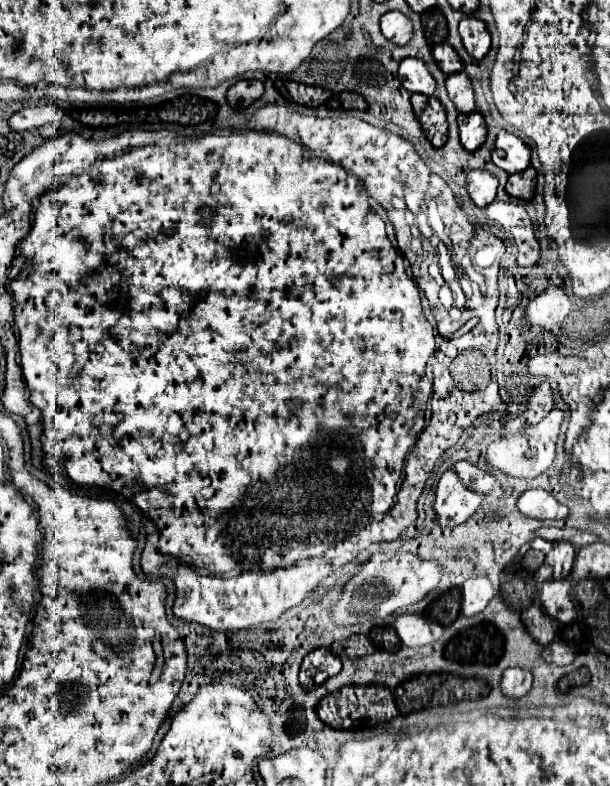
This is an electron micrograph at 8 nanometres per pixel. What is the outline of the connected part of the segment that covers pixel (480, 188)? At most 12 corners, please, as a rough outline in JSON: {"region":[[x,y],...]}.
{"region":[[486,169],[468,173],[468,193],[478,207],[496,197],[498,179]]}

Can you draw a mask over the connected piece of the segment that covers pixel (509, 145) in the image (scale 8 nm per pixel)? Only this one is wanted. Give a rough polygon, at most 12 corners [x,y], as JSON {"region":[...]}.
{"region":[[500,131],[492,161],[510,175],[530,165],[530,147]]}

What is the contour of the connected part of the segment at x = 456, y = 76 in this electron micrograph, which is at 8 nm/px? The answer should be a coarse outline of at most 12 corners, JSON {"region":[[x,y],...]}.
{"region":[[464,71],[448,75],[446,89],[458,111],[476,109]]}

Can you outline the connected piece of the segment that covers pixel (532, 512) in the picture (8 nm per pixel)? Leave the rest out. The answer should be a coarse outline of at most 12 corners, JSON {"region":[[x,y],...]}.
{"region":[[528,489],[518,509],[534,519],[566,519],[570,509],[544,489]]}

